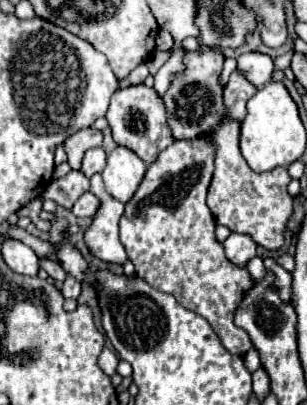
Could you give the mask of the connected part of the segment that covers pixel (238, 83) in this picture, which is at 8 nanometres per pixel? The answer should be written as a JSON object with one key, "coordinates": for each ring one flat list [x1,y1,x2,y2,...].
{"coordinates":[[235,69,229,77,229,83,225,85,225,93,223,93,227,115,237,121,243,121,247,115,245,105,255,95,255,91,257,91,257,87,251,85,239,69]]}

